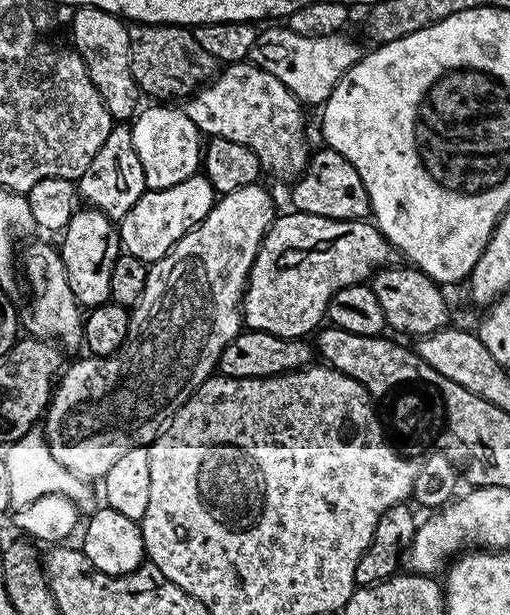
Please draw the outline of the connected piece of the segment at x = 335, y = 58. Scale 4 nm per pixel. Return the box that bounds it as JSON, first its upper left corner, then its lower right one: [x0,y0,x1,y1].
[250,26,361,106]

